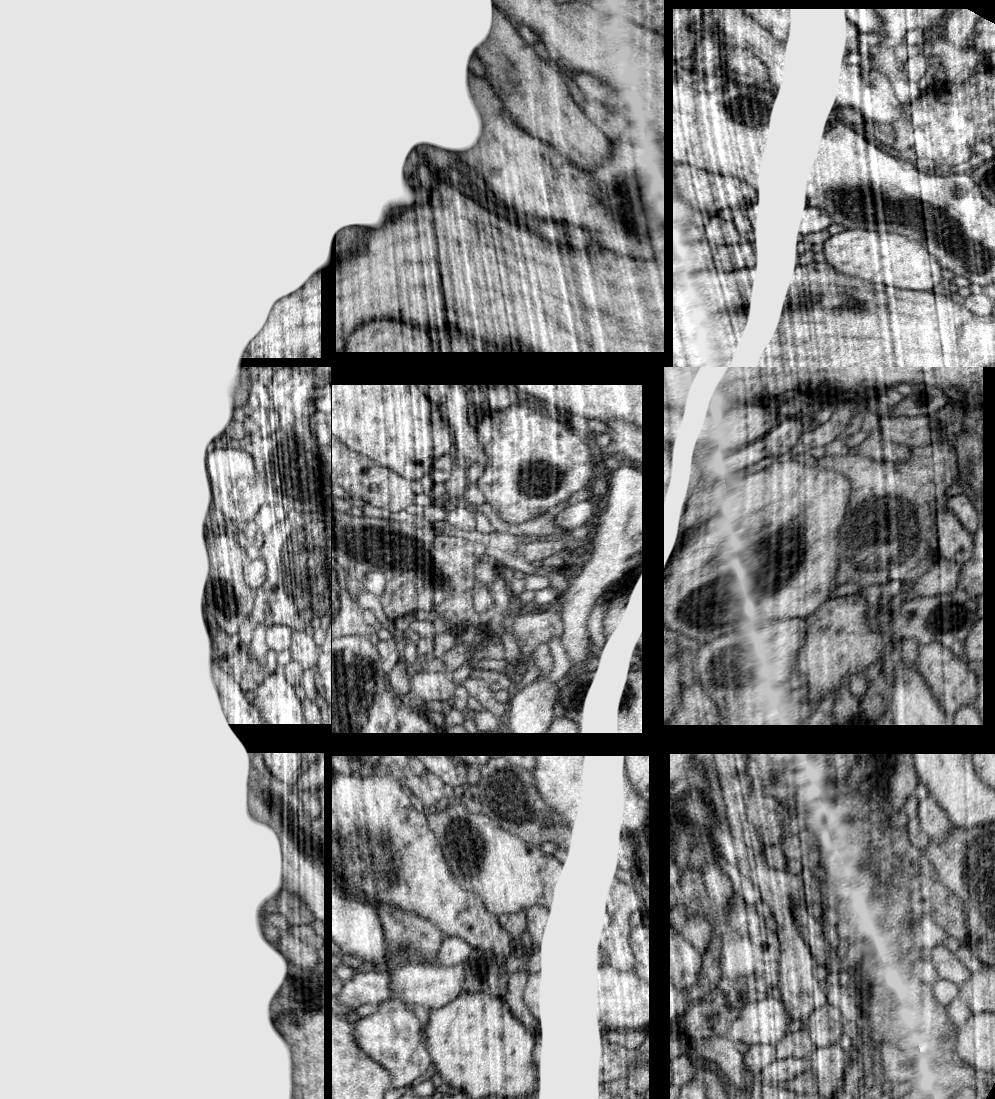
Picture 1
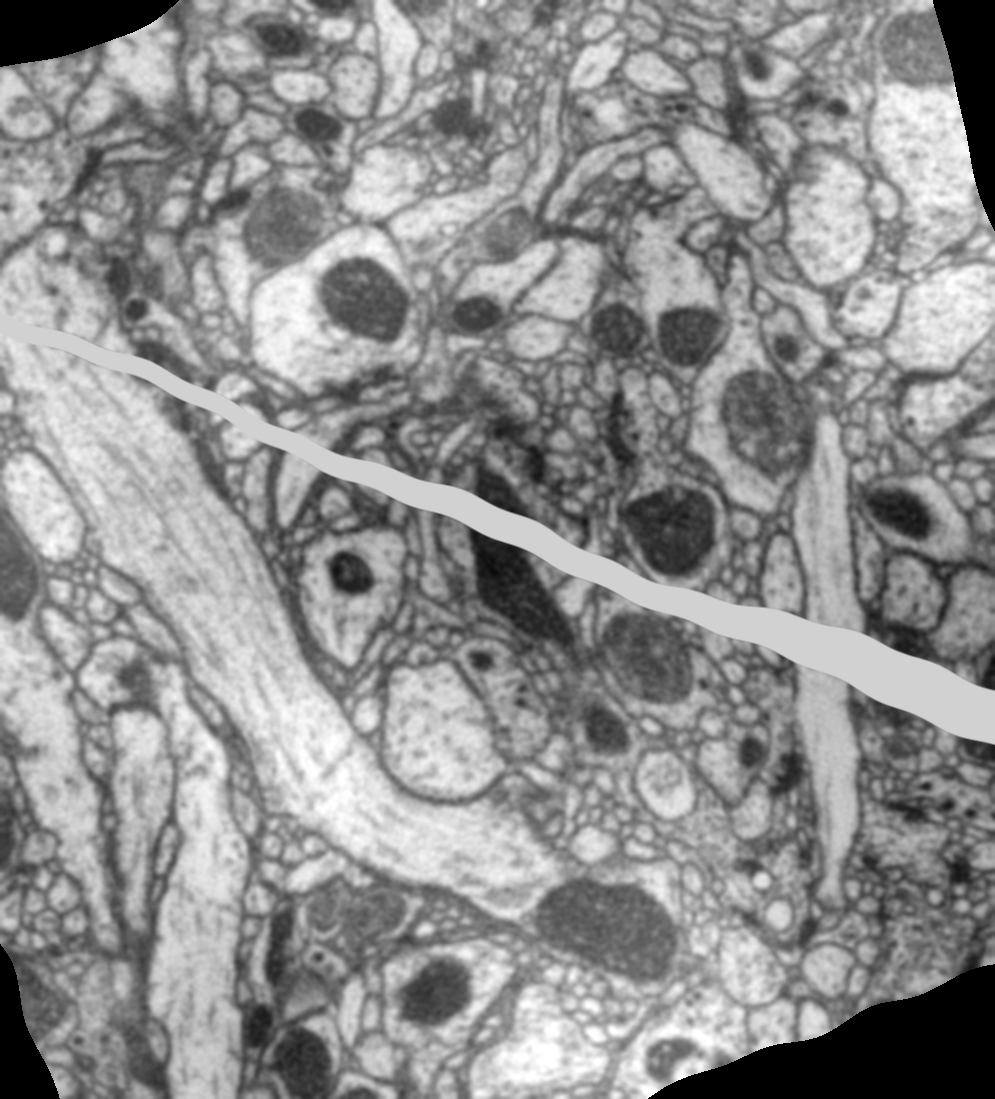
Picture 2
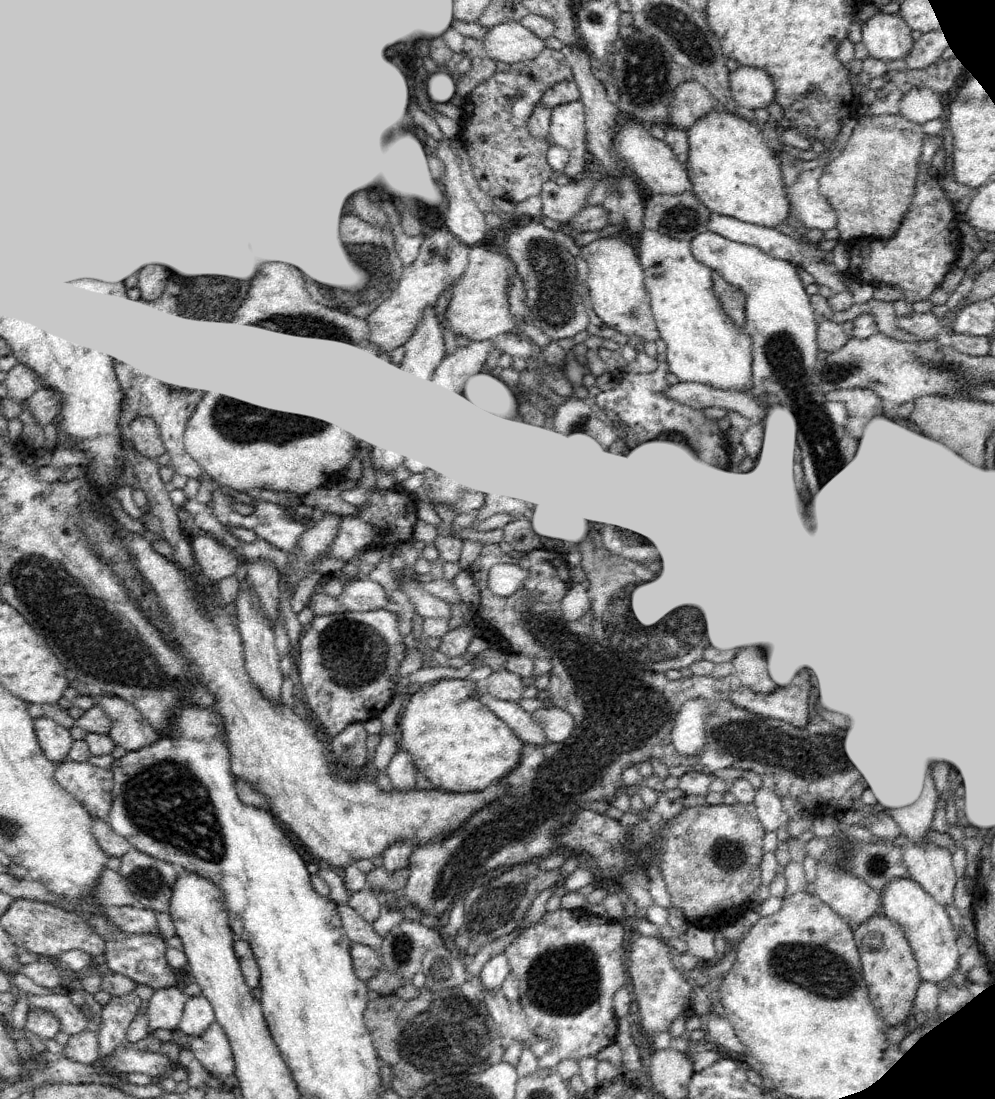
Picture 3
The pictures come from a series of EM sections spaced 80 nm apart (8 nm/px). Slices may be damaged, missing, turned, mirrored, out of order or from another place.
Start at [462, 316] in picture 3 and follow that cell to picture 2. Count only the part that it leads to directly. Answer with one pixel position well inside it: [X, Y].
[567, 294]

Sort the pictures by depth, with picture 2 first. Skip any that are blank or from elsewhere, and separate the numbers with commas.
2, 1, 3

